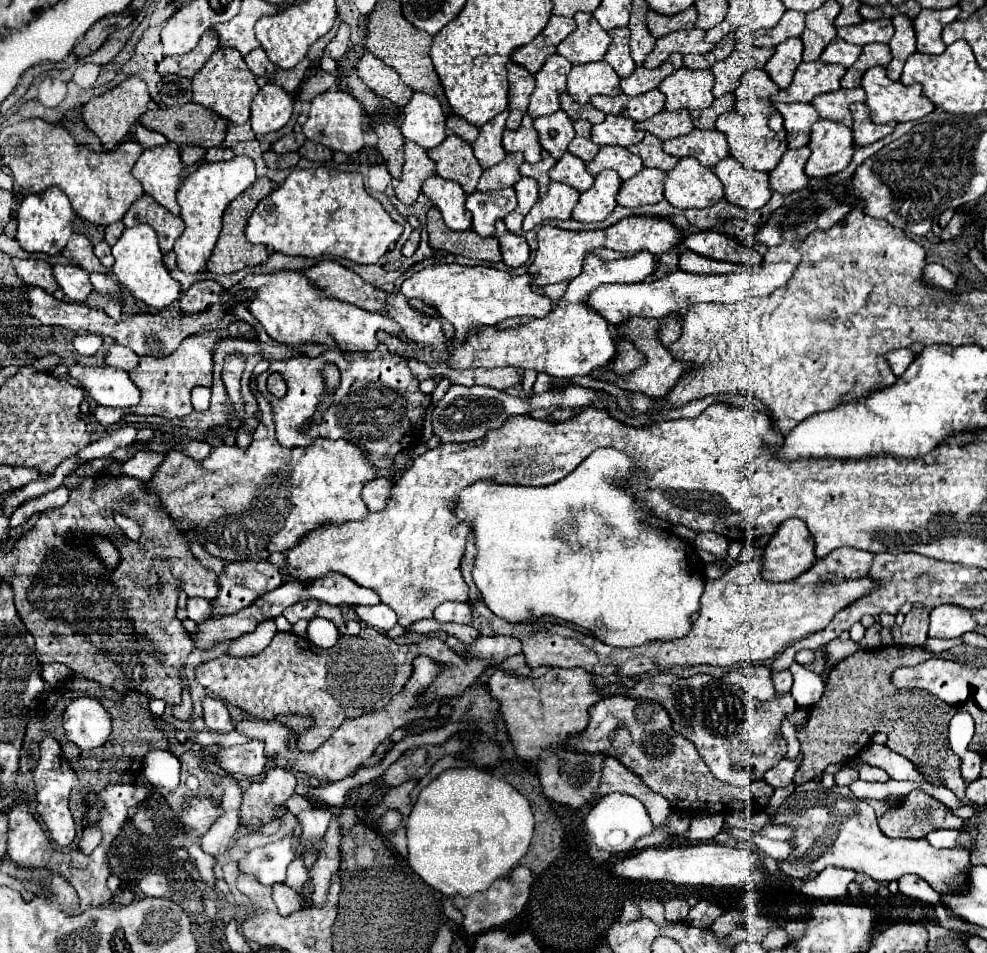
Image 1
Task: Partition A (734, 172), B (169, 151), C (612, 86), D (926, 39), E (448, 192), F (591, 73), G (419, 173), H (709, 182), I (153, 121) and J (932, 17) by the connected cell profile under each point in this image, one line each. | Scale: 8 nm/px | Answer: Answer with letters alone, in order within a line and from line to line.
A
B
C F
D J
E
G
H
I

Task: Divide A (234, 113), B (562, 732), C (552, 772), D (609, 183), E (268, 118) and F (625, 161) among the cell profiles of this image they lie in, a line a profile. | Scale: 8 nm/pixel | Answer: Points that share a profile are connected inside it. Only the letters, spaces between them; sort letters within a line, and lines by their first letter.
A
B C
D
E
F

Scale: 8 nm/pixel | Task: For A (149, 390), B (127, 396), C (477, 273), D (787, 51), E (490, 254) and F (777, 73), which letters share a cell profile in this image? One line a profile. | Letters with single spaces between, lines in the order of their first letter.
A
B
C
D F
E

